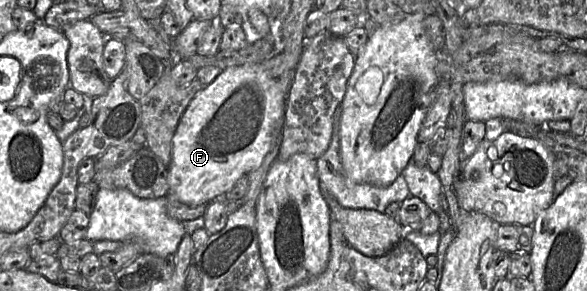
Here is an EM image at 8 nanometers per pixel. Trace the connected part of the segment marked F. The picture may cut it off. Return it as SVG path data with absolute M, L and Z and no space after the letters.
M246 63L243 65L228 66L222 69L221 73L210 84L205 85L204 88L194 96L177 125L172 139L171 162L168 166L169 193L174 195L179 201L188 205L207 205L216 199L224 198L224 194L229 191L242 176L248 175L251 171L256 169L272 149L278 131L282 130L283 132L286 98L291 82L292 74L283 74L278 79L274 79L263 70L261 63Z

